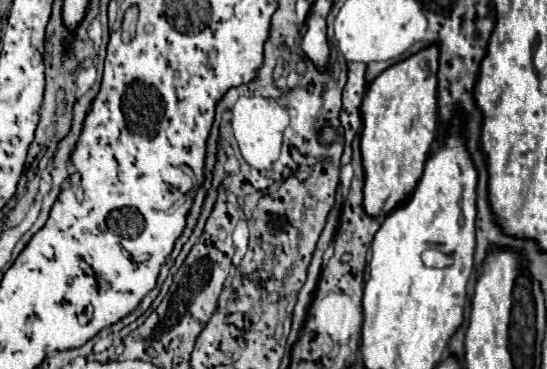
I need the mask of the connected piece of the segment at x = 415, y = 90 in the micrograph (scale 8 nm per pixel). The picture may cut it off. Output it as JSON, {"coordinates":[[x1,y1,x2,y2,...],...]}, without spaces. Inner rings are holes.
{"coordinates":[[427,47,415,53,413,57,391,65,385,69,367,89,365,99,361,103,361,155,363,155,363,207,369,217,385,217,393,209,403,207,409,201,417,187,417,179,421,179,421,171,425,161,429,159,431,145,435,141,437,129,437,47]]}

